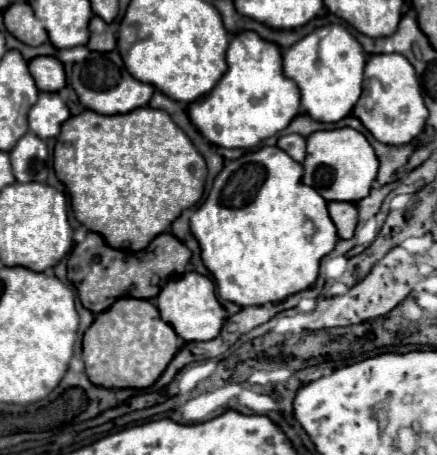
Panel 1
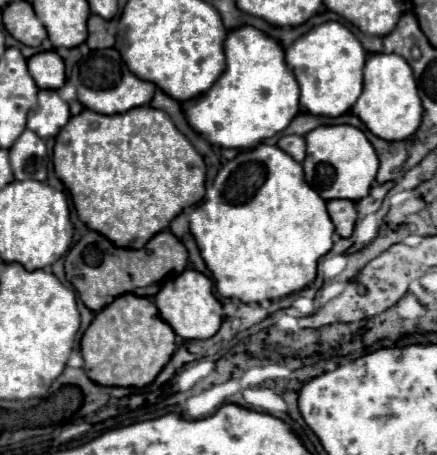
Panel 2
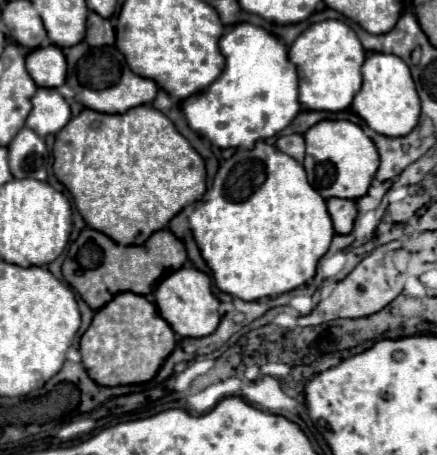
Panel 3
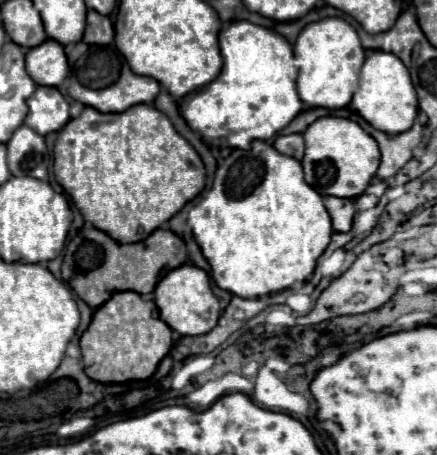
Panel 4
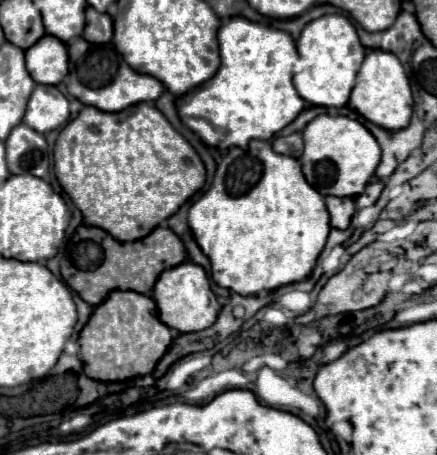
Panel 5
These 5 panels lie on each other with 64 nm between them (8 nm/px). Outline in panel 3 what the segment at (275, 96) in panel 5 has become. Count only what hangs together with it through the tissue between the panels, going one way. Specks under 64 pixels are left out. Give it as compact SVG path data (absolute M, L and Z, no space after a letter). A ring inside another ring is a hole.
M242 22L220 38L226 58L224 72L202 92L182 102L188 126L218 148L252 148L254 142L276 136L300 112L296 66L288 60L288 46L260 26Z

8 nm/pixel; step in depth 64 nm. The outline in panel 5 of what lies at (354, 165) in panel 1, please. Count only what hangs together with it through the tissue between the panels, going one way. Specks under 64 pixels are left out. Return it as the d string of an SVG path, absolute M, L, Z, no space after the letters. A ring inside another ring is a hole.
M320 114L302 132L304 152L300 156L304 178L322 196L358 196L364 192L370 176L380 162L380 146L376 138L358 122L348 116Z

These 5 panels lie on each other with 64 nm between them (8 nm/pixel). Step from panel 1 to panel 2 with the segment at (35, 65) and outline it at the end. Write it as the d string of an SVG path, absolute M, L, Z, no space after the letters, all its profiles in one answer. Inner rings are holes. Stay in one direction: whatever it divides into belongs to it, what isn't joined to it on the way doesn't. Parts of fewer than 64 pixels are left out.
M56 50L38 52L32 58L28 58L28 72L38 88L58 90L66 82L64 60Z

